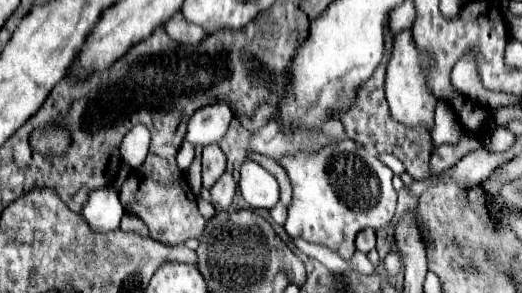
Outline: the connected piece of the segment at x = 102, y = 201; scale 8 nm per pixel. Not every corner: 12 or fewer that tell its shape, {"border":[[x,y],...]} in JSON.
{"border":[[114,184],[92,190],[80,210],[96,234],[124,216]]}

